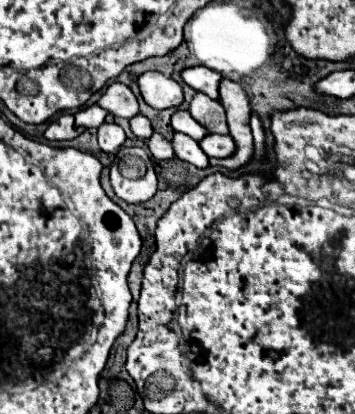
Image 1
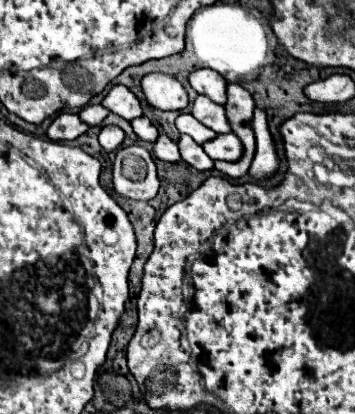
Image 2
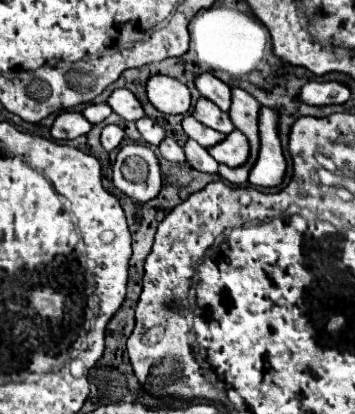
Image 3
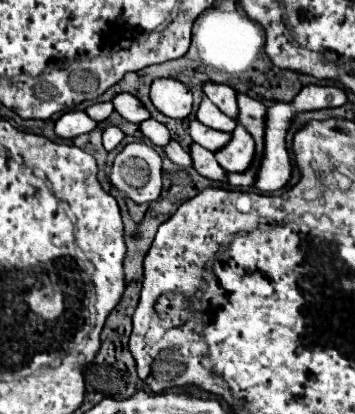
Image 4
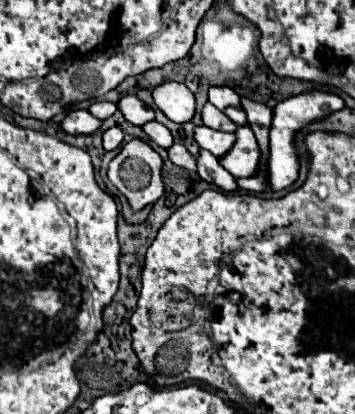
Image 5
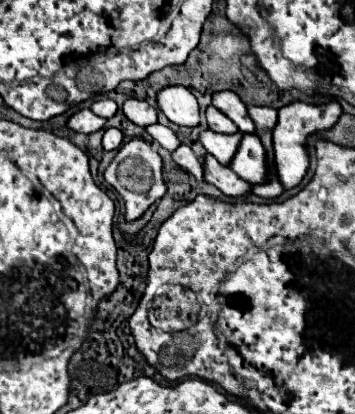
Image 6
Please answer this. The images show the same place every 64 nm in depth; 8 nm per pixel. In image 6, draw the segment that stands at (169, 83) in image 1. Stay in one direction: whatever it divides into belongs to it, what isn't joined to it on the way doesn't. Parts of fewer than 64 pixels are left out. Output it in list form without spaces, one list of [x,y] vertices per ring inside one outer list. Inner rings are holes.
[[[168,86],[158,92],[158,108],[176,126],[198,126],[200,110],[194,94],[184,86]]]

